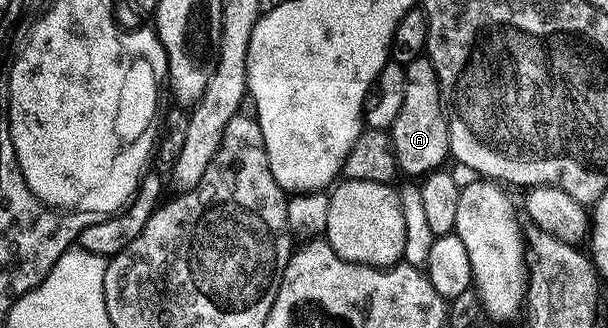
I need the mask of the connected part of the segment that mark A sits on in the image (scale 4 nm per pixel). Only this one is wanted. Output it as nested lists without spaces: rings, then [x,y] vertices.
[[[416,60],[410,61],[404,68],[406,73],[406,93],[402,97],[402,109],[398,109],[398,117],[394,121],[394,125],[390,128],[390,136],[392,142],[392,151],[396,157],[396,166],[401,172],[408,175],[417,175],[417,177],[423,177],[437,169],[445,166],[444,158],[449,158],[450,152],[448,150],[448,117],[444,113],[444,105],[440,101],[440,86],[438,85],[438,73],[434,73],[434,65],[428,67],[430,60],[426,63],[418,63]]]

